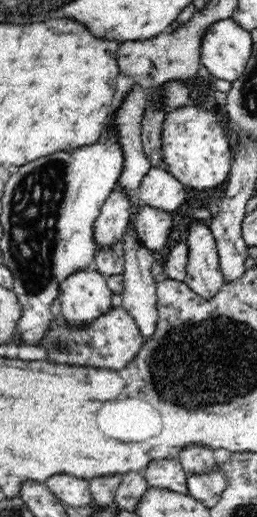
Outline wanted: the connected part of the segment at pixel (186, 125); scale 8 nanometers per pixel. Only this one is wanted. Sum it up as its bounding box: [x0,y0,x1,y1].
[161,103,232,190]

